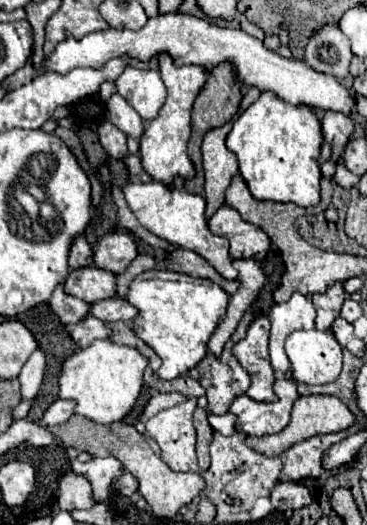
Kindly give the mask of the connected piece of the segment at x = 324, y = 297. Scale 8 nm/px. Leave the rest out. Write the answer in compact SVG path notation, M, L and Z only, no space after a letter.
M340 282L330 286L324 294L312 294L312 304L318 312L318 330L330 330L332 322L340 316L340 308L346 296L348 294Z

